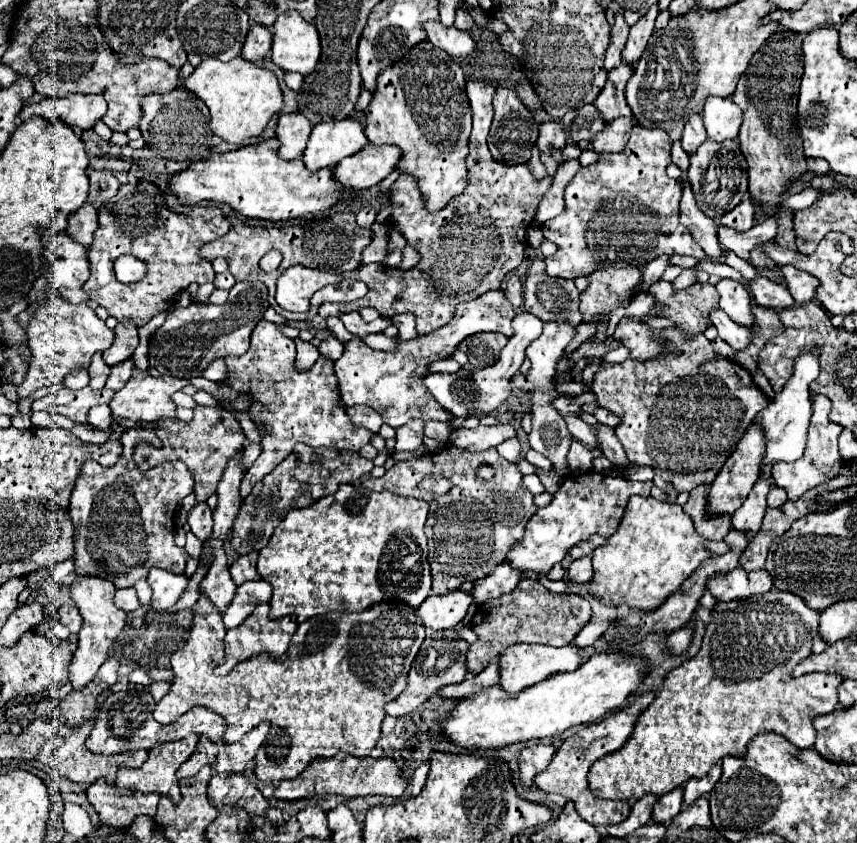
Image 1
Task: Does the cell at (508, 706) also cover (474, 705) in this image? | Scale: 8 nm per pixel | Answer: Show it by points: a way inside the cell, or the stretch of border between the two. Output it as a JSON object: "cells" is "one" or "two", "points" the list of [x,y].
{"cells":"one","points":[[491,712]]}

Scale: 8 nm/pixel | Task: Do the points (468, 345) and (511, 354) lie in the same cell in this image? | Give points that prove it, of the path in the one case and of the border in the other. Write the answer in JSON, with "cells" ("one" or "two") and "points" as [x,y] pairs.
{"cells":"two","points":[[468,366],[472,367],[472,369],[483,369],[495,364],[499,360],[501,350],[507,345],[508,339]]}

